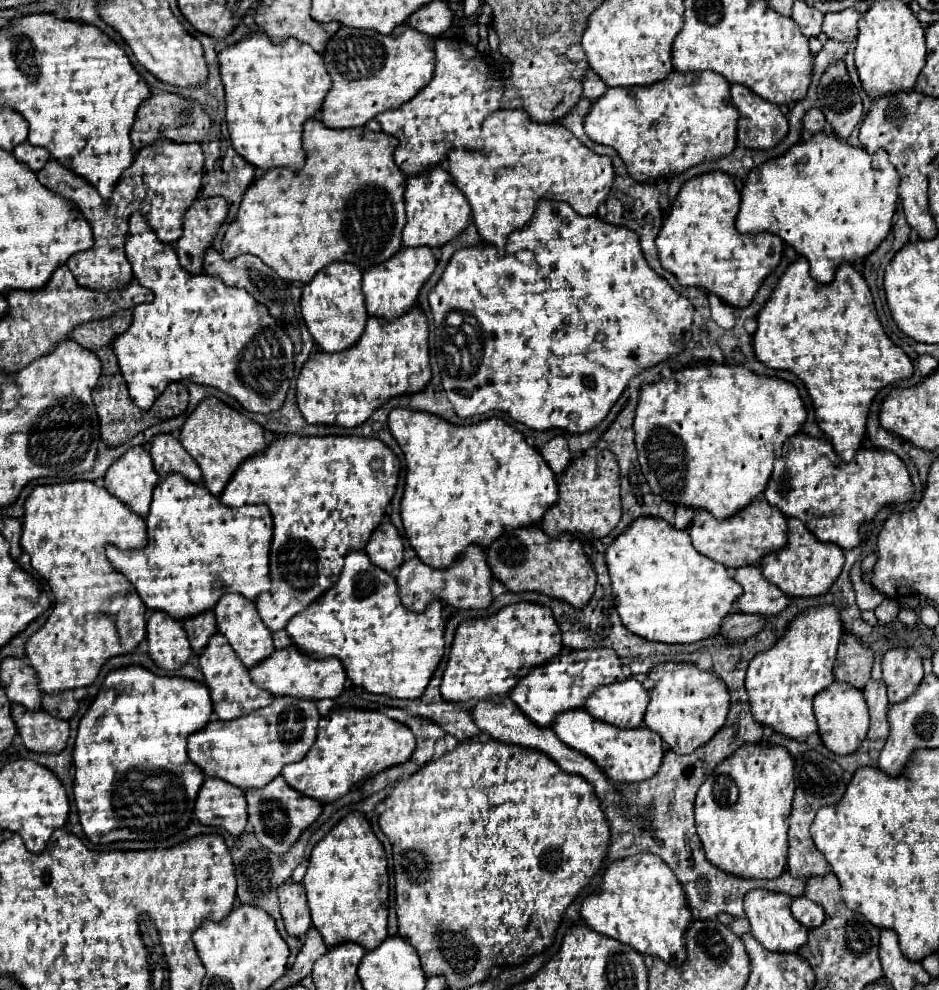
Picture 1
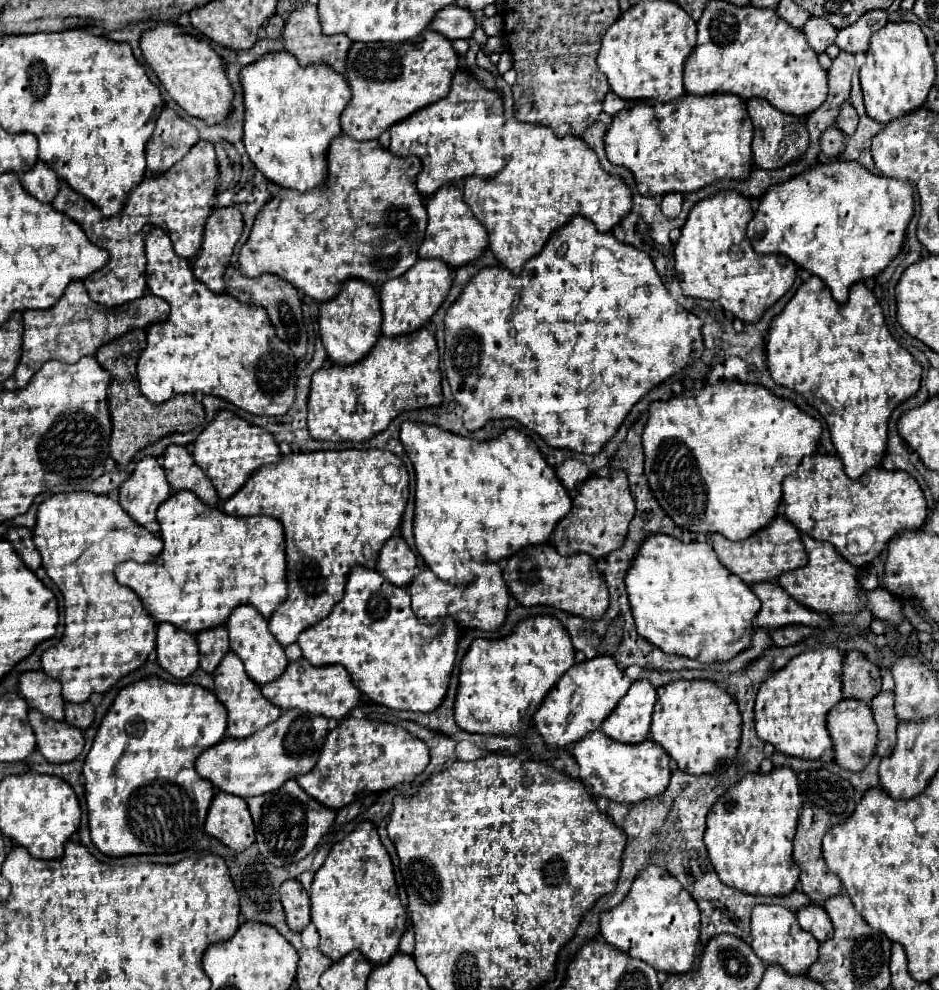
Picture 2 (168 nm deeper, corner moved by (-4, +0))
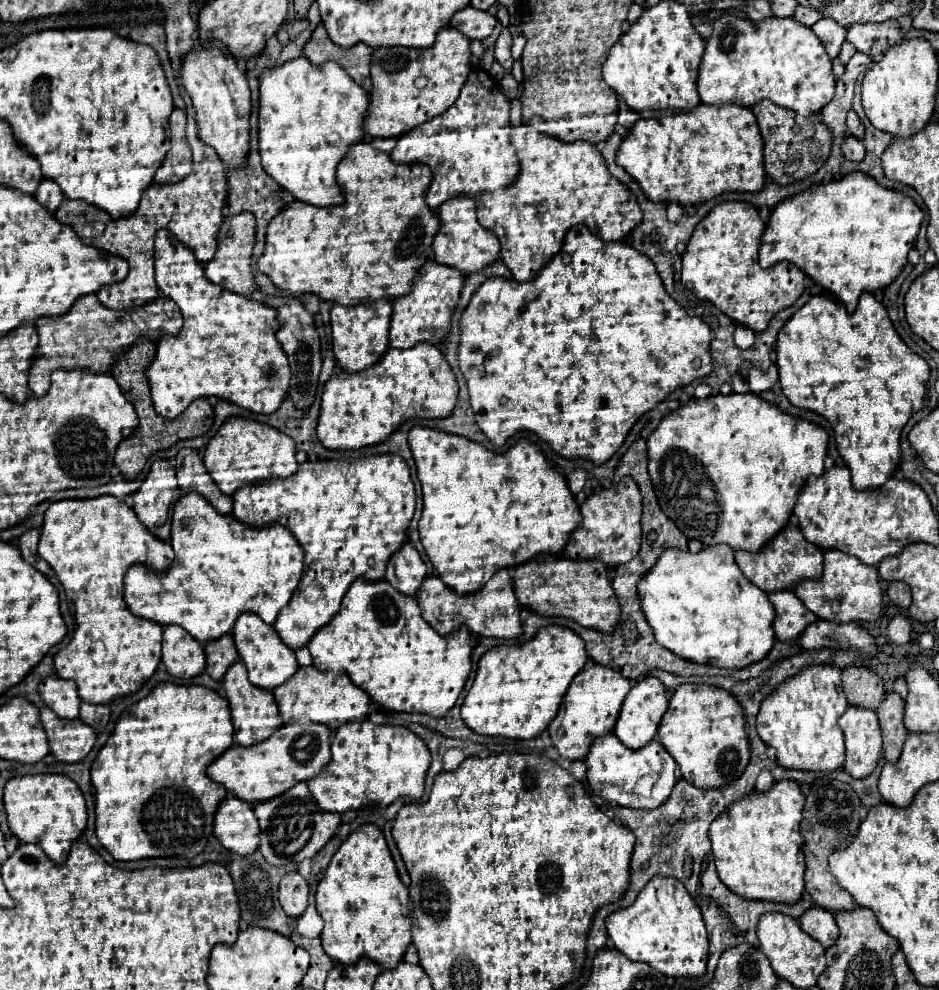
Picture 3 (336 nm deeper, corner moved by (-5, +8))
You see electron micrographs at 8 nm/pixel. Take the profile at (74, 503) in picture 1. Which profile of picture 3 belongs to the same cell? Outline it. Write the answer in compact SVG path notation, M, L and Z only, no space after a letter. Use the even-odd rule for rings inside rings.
M101 495L93 499L63 499L49 505L39 537L39 557L45 559L57 573L67 601L75 609L75 633L67 647L55 653L55 671L61 679L73 679L77 693L87 703L107 703L113 697L123 697L137 691L147 681L161 659L161 635L163 627L155 621L145 621L129 611L123 599L123 577L133 563L143 563L151 569L165 571L173 563L173 549L169 541L157 539L145 525L137 521L137 515L129 505L113 495Z

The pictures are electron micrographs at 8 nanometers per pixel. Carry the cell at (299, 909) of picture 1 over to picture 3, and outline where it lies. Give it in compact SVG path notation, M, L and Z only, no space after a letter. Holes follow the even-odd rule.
M297 871L287 873L279 885L279 901L285 913L293 919L301 917L309 907L309 883Z

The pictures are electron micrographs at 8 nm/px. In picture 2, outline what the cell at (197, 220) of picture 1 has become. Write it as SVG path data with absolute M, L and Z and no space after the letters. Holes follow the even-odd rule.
M214 209L208 217L204 243L198 257L192 261L192 271L214 293L226 293L224 271L230 265L242 229L244 219L236 209Z

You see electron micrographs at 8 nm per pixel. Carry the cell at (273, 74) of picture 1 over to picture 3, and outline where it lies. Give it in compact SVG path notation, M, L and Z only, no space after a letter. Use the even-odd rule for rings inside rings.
M297 57L283 65L263 69L259 75L259 153L263 169L299 201L317 207L341 203L341 191L335 179L337 165L349 145L365 139L361 125L367 113L367 101L369 97L361 85L357 85L335 61L317 67L311 65L307 57Z

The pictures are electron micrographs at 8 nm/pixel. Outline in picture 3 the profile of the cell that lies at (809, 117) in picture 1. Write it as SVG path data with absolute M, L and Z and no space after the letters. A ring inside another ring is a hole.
M845 135L845 137L843 137L841 147L843 147L843 157L847 157L847 159L851 159L851 161L861 161L863 155L865 155L863 143L861 143L859 139L853 139L851 135Z

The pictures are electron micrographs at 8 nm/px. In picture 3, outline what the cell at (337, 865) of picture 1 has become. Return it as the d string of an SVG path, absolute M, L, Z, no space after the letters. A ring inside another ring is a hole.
M375 823L361 825L341 843L317 885L315 907L325 921L321 945L331 959L351 965L367 957L383 969L393 969L403 959L411 943L409 895Z

